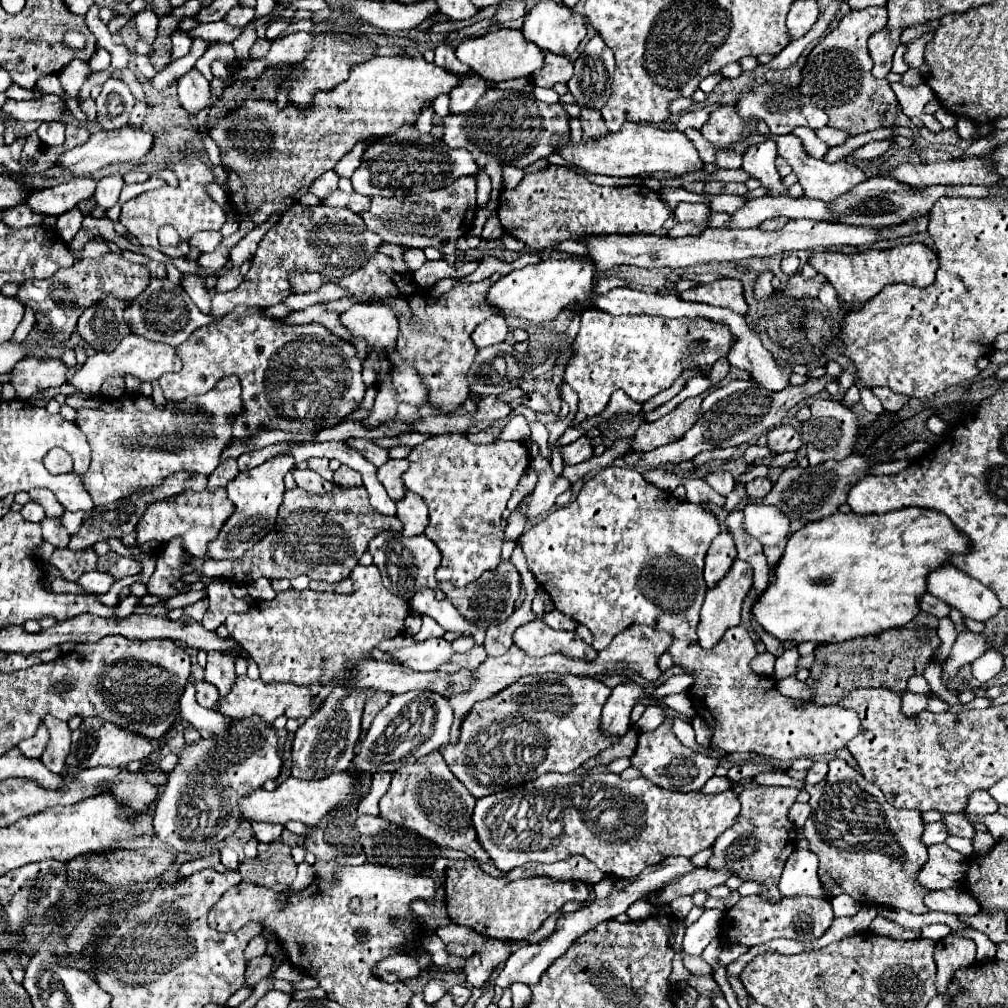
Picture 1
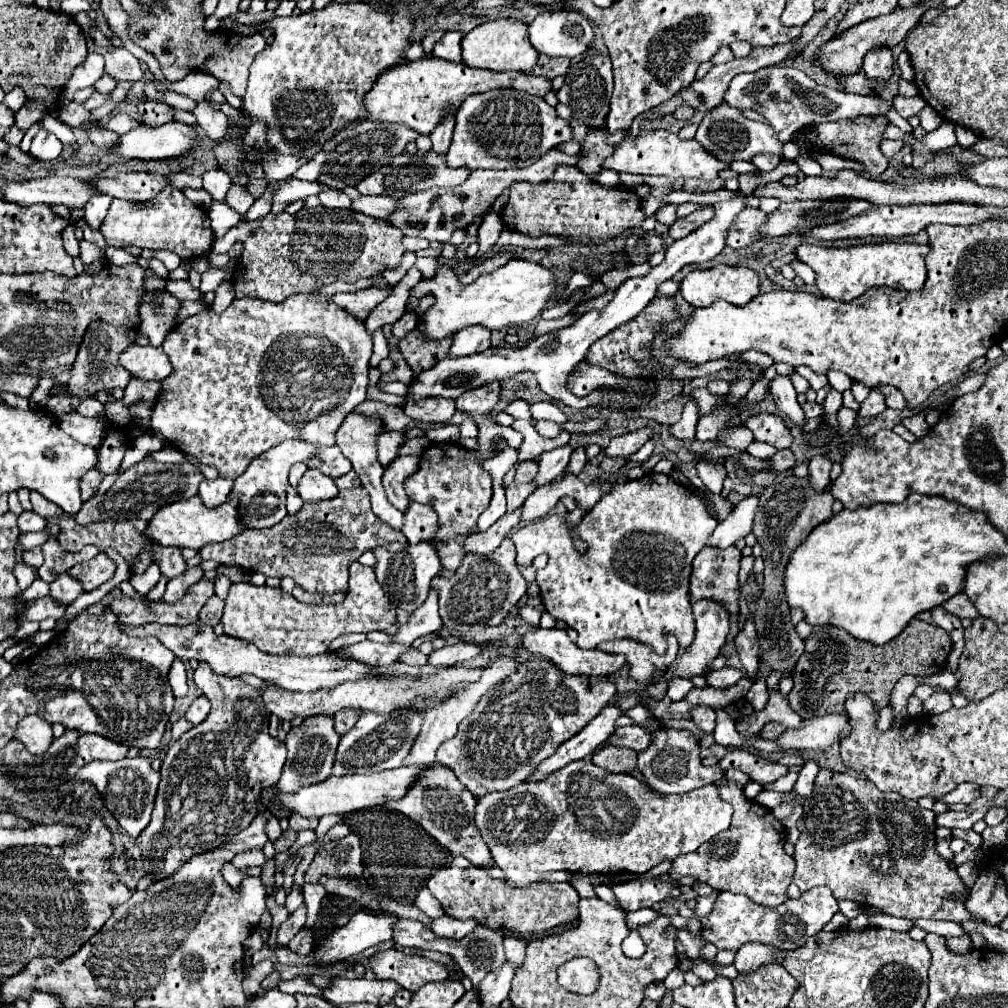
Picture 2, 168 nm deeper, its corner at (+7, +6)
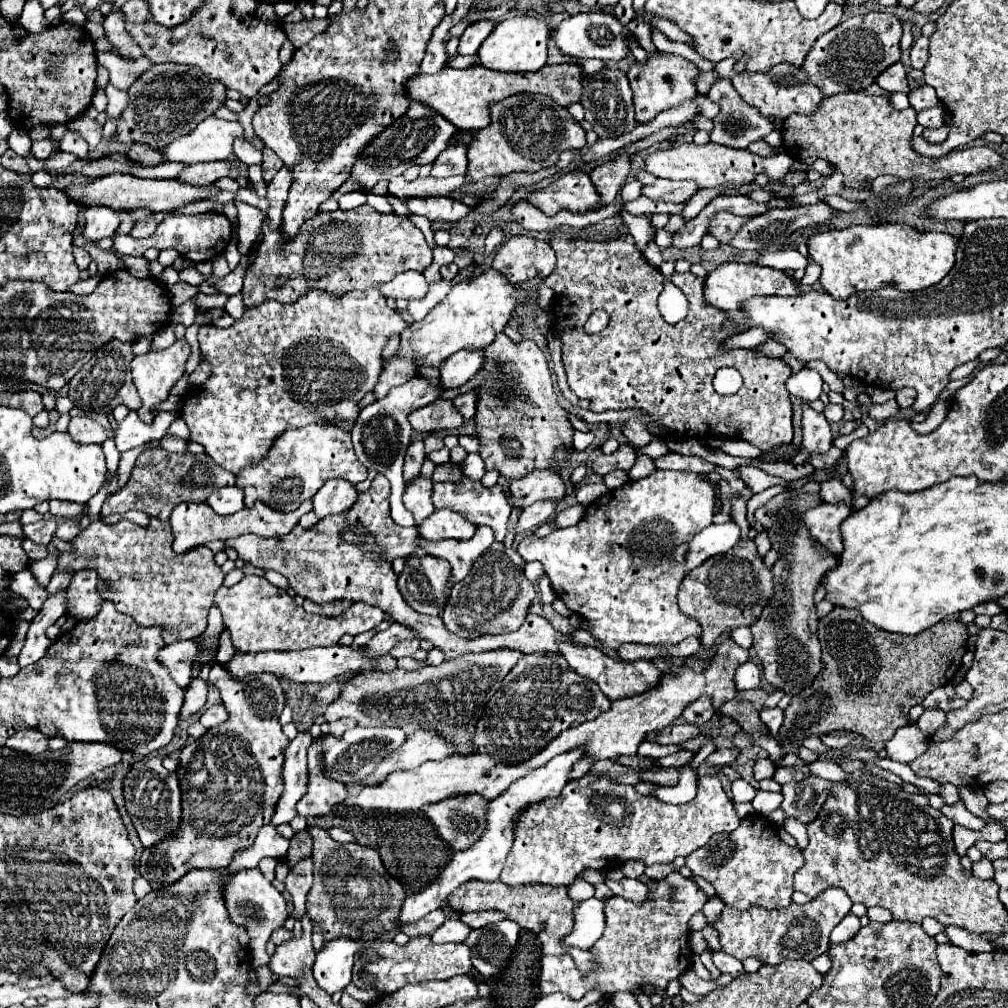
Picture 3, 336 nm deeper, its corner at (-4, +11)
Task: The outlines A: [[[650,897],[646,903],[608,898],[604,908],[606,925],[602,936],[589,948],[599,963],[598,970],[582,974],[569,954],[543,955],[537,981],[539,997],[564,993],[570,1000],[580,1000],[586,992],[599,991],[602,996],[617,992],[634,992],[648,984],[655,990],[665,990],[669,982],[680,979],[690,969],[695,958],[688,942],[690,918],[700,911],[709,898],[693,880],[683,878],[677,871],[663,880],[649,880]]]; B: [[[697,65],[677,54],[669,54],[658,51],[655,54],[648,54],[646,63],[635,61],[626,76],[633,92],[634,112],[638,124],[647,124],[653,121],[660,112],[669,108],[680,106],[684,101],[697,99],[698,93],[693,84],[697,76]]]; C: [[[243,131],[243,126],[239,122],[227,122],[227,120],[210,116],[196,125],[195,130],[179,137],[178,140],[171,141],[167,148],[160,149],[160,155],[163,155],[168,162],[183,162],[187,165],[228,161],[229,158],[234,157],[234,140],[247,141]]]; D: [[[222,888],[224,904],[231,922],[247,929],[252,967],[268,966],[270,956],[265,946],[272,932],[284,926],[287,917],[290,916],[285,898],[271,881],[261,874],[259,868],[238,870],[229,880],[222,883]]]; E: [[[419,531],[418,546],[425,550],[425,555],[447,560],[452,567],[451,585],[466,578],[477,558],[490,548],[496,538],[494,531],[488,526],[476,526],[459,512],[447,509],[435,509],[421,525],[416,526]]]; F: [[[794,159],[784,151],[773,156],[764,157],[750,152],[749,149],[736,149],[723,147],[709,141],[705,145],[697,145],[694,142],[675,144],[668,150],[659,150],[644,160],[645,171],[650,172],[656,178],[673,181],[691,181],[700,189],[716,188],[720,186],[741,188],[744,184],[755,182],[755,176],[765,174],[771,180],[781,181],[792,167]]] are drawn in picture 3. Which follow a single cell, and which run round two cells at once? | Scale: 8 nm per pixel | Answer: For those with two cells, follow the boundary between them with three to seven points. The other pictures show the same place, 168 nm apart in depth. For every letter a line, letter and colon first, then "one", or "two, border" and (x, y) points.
A: one
B: one
C: one
D: one
E: two, border (478, 527), (474, 536), (468, 539), (447, 538), (430, 540), (421, 535), (419, 536)
F: one

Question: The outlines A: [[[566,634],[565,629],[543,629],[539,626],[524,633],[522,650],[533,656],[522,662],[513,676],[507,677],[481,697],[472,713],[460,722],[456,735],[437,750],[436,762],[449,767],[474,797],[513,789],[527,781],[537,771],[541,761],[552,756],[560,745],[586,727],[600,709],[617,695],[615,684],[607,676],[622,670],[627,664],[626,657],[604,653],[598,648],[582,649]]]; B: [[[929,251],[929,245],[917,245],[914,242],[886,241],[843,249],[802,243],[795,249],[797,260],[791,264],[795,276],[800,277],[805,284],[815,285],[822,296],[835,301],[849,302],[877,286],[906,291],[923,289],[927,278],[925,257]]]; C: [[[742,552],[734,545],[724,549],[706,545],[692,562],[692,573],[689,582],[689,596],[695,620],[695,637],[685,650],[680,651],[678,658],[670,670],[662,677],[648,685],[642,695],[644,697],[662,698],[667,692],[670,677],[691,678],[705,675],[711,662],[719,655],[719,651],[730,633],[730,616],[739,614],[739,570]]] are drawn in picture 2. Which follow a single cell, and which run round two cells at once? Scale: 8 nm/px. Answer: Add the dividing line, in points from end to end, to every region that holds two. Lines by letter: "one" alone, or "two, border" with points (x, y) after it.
A: two, border (533, 656), (540, 655), (548, 659), (570, 675), (606, 677)
B: two, border (797, 260), (801, 260), (815, 273), (815, 284)
C: two, border (691, 604), (699, 599), (717, 600), (730, 615)

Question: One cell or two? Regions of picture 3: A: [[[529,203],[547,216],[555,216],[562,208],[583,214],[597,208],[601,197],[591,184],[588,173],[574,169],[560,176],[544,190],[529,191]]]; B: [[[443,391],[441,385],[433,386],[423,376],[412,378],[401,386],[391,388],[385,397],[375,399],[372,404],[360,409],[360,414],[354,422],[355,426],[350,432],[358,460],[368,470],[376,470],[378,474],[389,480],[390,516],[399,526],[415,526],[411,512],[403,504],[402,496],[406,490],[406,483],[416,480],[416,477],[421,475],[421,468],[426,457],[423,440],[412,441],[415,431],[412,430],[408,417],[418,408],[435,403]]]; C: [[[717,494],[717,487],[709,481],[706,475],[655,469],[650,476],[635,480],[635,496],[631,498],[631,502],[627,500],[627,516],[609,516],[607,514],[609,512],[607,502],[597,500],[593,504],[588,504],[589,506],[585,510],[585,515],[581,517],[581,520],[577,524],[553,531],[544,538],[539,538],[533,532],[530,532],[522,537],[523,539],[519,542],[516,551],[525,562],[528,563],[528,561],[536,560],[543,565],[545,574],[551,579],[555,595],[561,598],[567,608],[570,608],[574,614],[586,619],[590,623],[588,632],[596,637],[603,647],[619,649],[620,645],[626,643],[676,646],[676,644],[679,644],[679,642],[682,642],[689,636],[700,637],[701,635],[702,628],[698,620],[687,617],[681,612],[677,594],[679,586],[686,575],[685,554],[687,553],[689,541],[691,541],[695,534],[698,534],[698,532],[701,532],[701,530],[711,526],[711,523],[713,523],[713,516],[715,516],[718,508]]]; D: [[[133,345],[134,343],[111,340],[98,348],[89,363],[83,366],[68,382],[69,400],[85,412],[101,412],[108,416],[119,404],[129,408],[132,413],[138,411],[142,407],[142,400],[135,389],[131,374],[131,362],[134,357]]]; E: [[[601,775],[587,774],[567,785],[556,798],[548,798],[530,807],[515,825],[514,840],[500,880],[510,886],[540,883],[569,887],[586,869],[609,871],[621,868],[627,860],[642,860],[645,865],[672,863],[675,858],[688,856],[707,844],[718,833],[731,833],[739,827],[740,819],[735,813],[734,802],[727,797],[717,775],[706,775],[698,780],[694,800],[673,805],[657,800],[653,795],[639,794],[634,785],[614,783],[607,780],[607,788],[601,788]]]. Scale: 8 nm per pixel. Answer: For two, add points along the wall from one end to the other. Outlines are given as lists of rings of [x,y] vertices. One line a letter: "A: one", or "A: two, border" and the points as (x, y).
A: one
B: two, border (412, 441), (404, 453), (402, 473), (405, 483)
C: one
D: one
E: one

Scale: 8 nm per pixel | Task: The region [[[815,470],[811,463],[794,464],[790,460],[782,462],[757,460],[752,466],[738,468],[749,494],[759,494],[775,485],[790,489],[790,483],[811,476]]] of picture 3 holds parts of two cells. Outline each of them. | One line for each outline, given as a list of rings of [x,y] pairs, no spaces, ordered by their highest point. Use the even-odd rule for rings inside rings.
[[[757,460],[757,462],[755,462],[755,467],[760,468],[771,476],[783,478],[783,480],[789,483],[807,478],[814,474],[816,470],[811,463],[804,462],[803,464],[794,464],[790,460],[782,462],[764,462],[762,460]]]
[[[752,464],[752,466],[741,466],[738,471],[747,486],[749,494],[759,494],[775,485],[784,486],[786,489],[791,488],[789,482],[783,480],[783,478],[767,474],[767,472],[755,467],[755,464]]]

